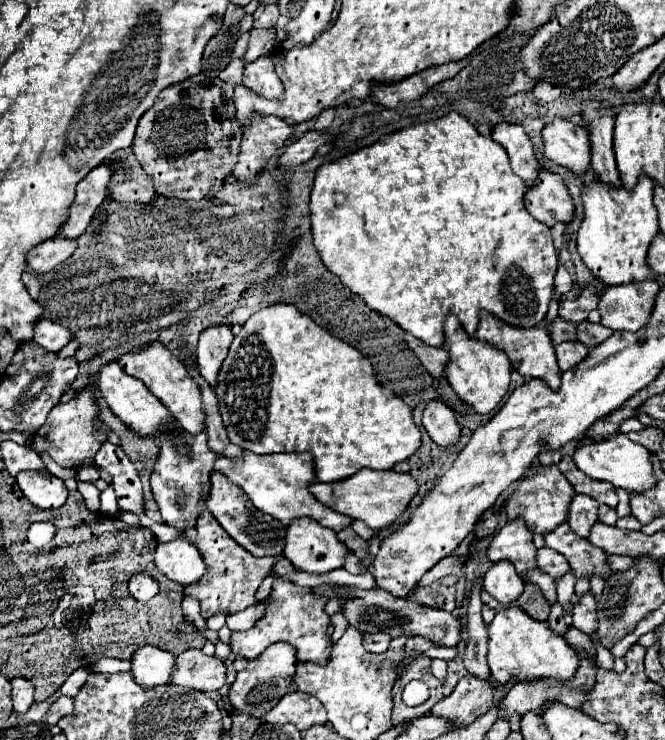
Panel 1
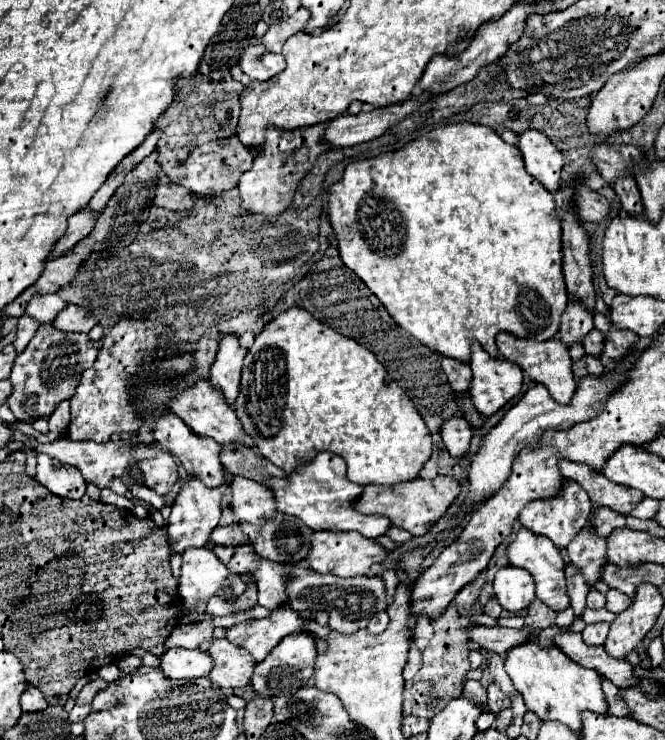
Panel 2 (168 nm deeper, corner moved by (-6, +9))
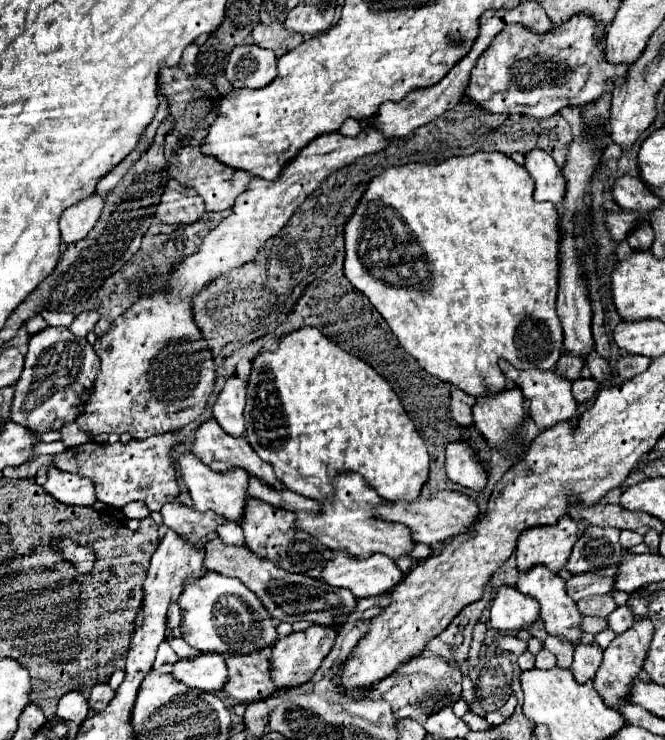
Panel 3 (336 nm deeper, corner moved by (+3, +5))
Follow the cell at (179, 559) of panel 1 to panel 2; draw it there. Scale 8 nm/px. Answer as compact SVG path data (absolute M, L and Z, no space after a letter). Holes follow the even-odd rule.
M189 548L183 554L179 596L187 608L207 604L211 596L219 596L225 602L235 602L235 594L229 570L225 564L207 548Z

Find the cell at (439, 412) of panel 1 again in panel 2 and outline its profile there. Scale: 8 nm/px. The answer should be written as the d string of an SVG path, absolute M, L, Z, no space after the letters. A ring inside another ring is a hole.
M451 418L447 424L443 424L441 436L443 436L443 442L445 442L449 454L453 458L463 458L469 450L473 432L465 418Z

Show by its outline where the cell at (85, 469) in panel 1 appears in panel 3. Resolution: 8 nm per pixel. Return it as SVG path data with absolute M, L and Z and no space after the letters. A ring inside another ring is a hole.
M158 434L146 440L130 440L128 444L116 442L116 444L96 444L86 442L80 446L72 446L60 454L52 456L52 462L58 470L64 472L76 472L80 476L86 476L94 482L96 496L100 502L122 508L128 502L142 500L150 510L160 510L166 502L174 502L178 498L178 482L176 482L176 470L174 460L170 454L170 448L178 444L180 438L168 434Z

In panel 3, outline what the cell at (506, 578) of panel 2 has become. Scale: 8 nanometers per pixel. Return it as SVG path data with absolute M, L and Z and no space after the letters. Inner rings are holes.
M500 586L490 604L490 626L498 632L516 632L530 626L540 612L532 596L520 594L514 586Z

